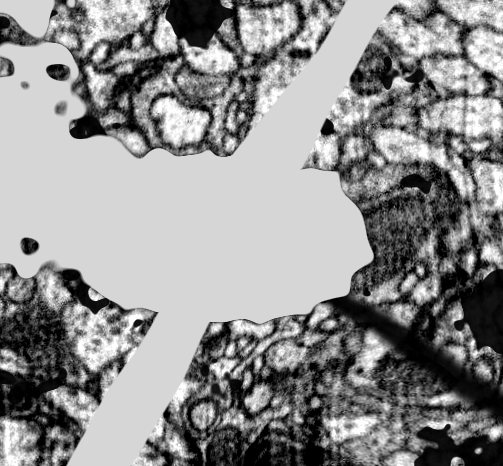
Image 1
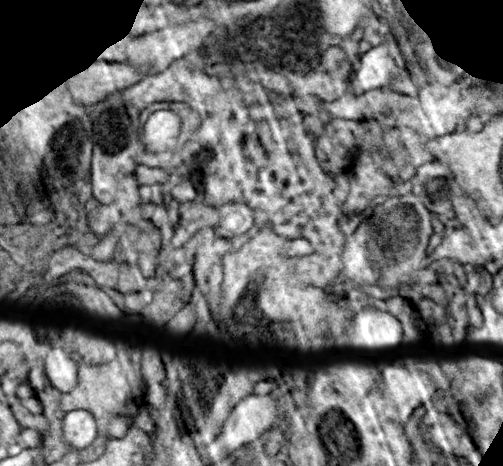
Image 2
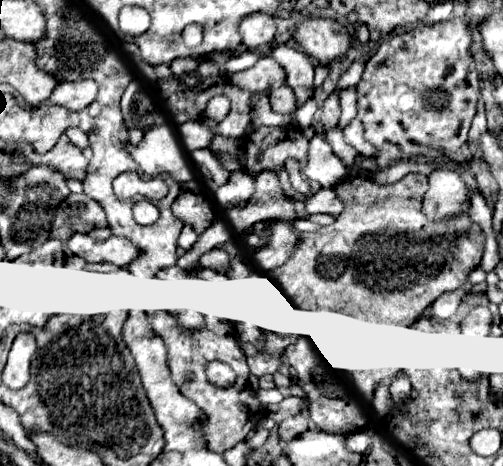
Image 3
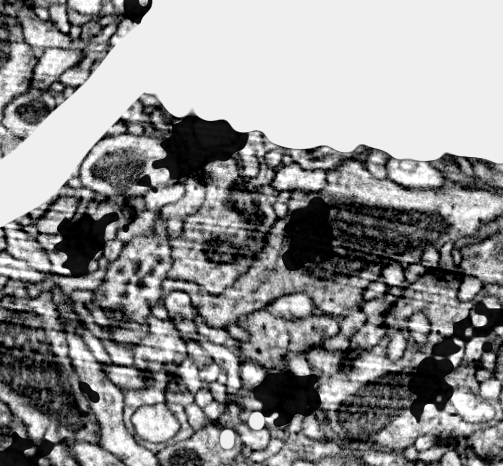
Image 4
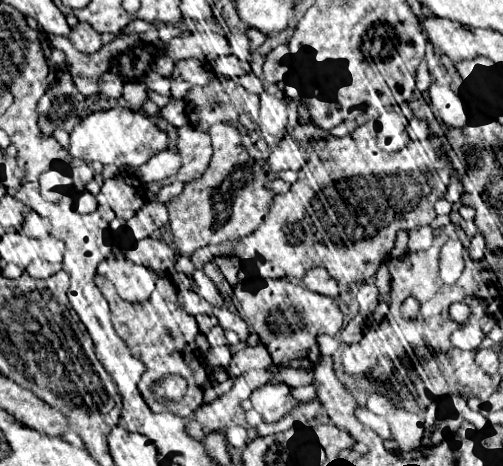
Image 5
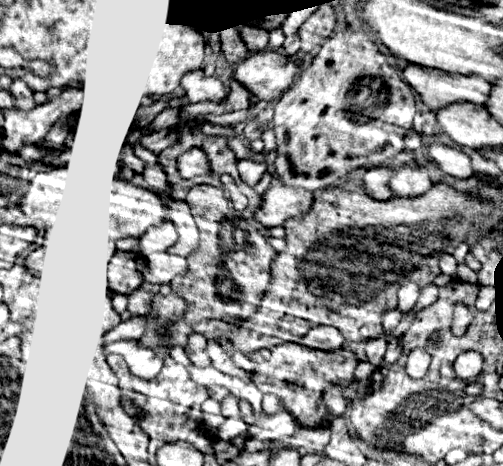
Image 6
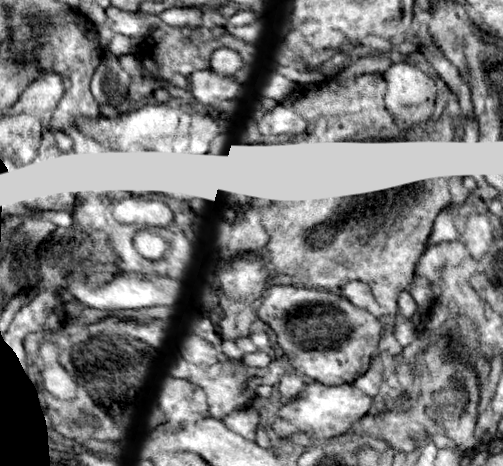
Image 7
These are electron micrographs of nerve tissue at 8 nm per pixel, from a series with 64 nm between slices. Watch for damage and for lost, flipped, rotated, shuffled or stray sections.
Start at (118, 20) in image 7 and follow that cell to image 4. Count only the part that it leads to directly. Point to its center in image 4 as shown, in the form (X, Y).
(58, 14)

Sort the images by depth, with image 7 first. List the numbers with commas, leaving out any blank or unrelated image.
7, 3, 5, 6, 4, 2, 1

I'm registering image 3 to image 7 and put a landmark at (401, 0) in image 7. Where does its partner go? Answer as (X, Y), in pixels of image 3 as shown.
(462, 112)

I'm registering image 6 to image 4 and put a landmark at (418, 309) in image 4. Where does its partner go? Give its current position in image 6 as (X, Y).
(437, 325)

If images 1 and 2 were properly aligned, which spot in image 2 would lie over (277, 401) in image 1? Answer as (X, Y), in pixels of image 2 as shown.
(104, 208)

